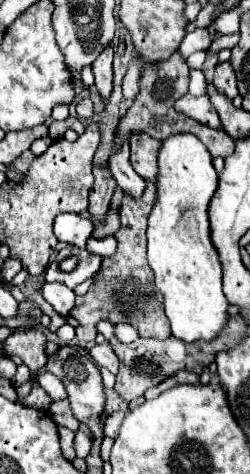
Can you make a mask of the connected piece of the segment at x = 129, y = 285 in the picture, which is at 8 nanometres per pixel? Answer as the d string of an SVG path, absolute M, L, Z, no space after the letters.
M145 181L145 193L135 199L125 193L123 203L119 207L121 229L115 233L119 247L111 257L105 257L101 263L99 273L95 275L89 291L83 297L75 299L75 307L71 309L71 317L77 319L77 339L79 341L95 341L97 337L97 323L109 321L129 323L139 331L139 337L153 337L153 339L167 339L169 337L169 319L165 317L165 307L161 301L161 293L153 289L153 271L147 265L147 217L151 213L155 201L155 183Z

